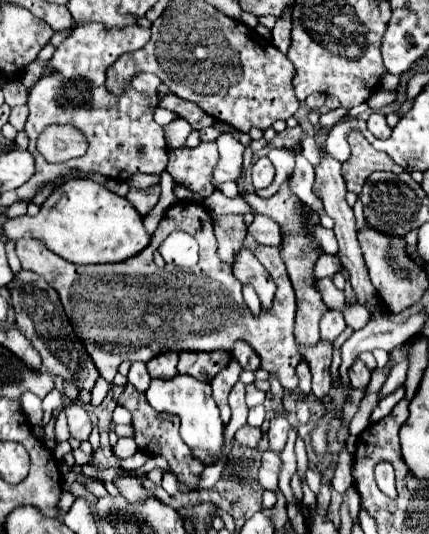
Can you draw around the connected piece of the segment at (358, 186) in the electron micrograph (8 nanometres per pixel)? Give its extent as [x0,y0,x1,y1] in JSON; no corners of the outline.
[342,132,404,194]

